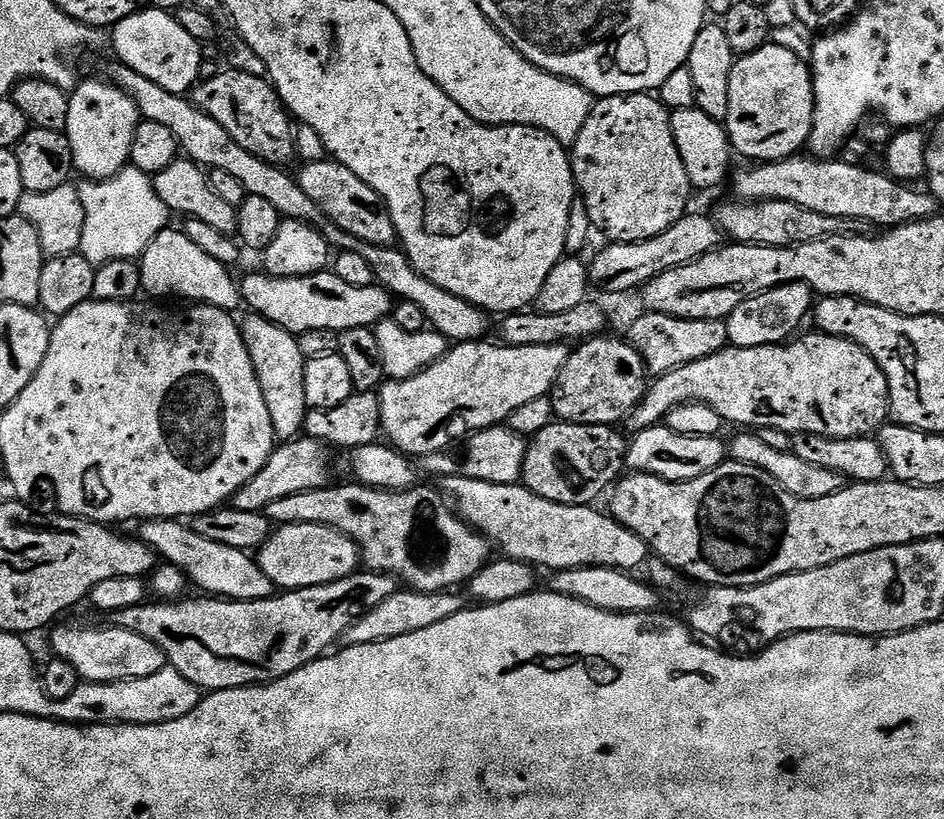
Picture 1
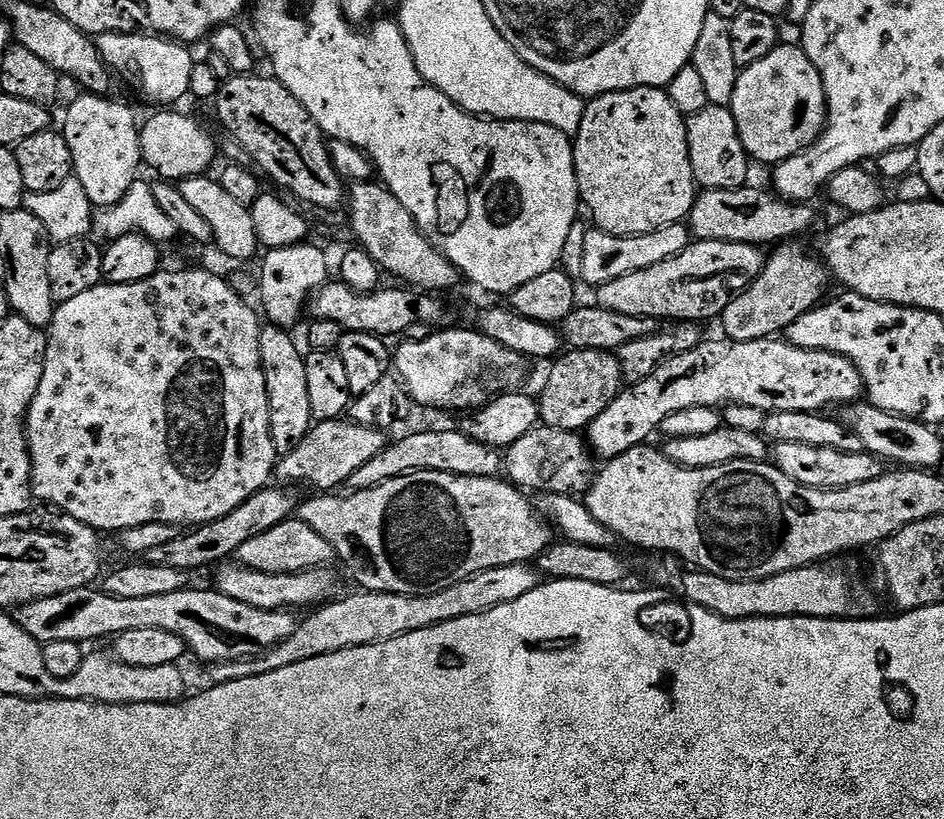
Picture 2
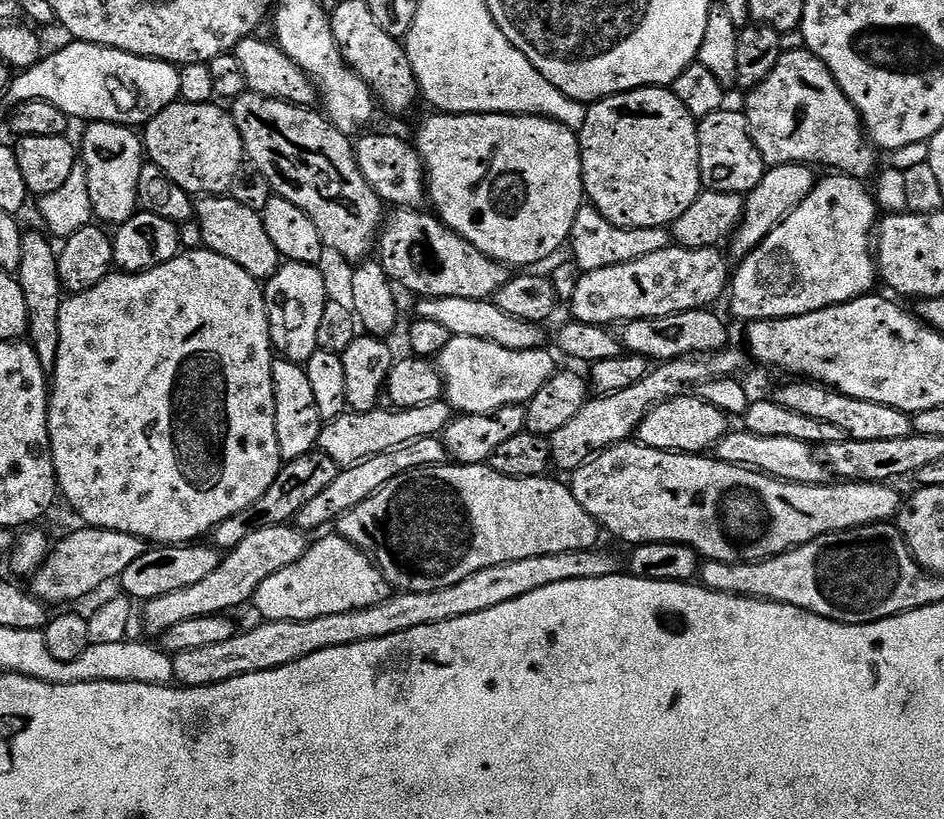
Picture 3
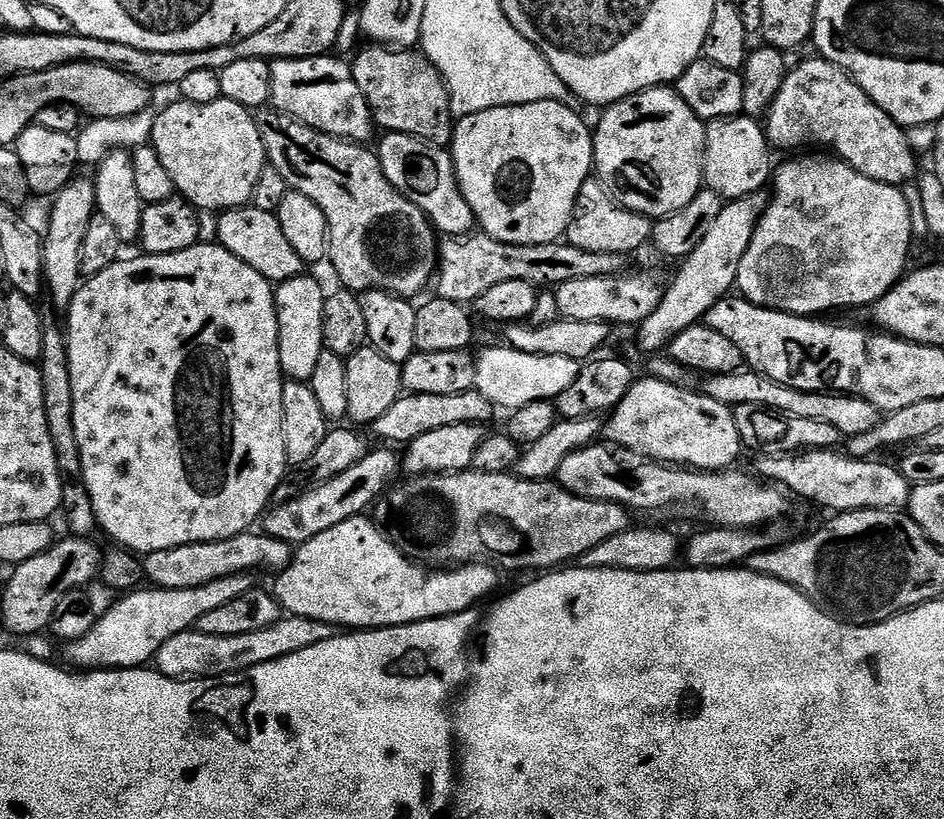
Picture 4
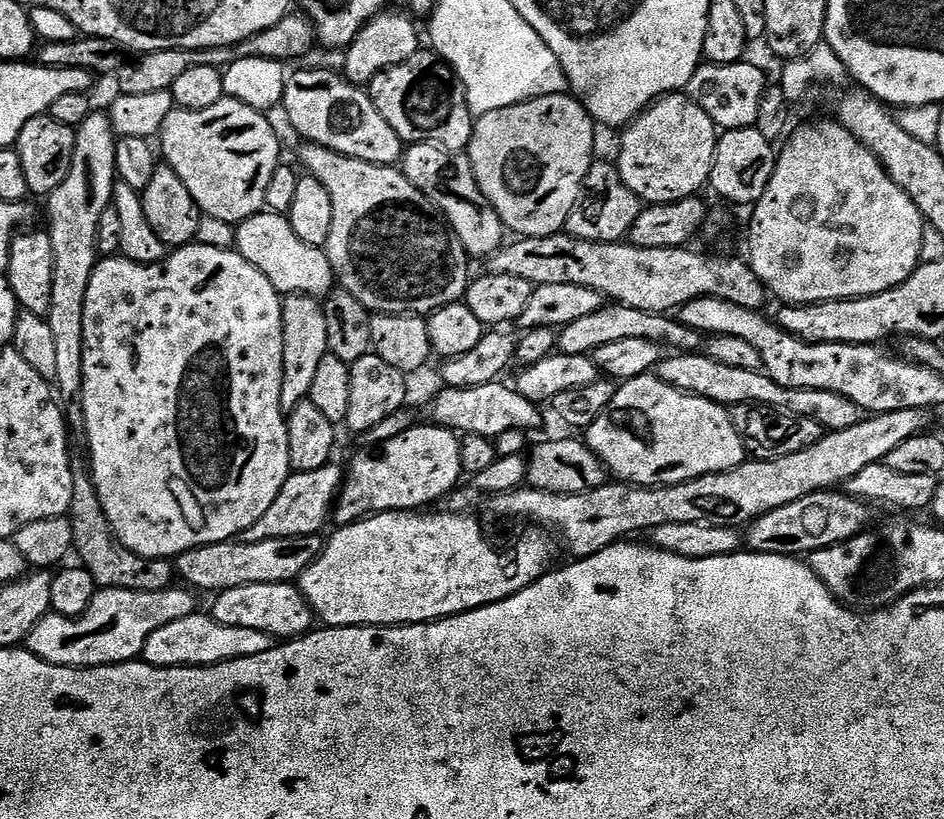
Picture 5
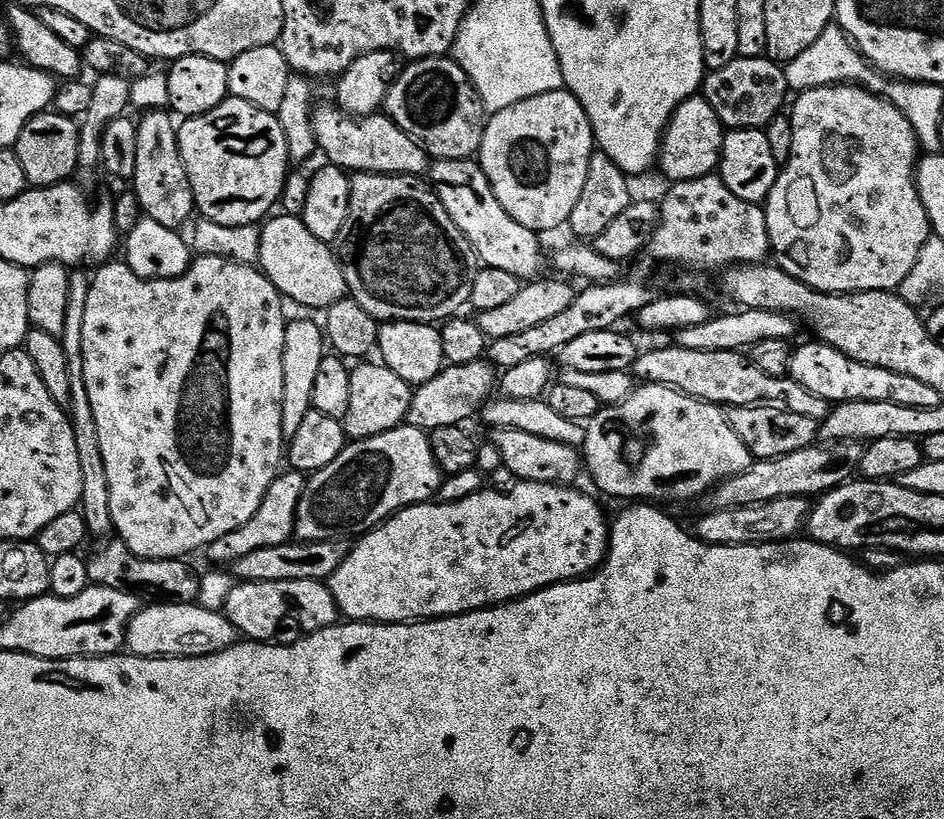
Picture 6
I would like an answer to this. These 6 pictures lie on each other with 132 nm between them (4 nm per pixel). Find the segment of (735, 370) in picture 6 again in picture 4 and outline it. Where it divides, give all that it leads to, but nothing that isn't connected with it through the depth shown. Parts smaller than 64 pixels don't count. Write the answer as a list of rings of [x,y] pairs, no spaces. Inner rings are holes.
[[[751,370],[731,372],[725,376],[709,376],[703,382],[705,383],[702,385],[704,395],[723,404],[729,406],[753,404],[754,406],[777,408],[798,418],[814,418],[814,422],[826,422],[829,426],[834,426],[839,430],[841,437],[844,438],[866,434],[868,430],[874,430],[882,419],[882,413],[860,396],[846,396],[835,392],[794,390],[774,382],[769,376],[762,376],[760,373]]]

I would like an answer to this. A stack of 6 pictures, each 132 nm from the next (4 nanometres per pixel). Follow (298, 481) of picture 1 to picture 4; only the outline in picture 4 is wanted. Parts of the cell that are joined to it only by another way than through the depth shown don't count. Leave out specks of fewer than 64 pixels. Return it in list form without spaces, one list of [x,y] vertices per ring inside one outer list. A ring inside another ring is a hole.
[[[477,390],[462,394],[422,394],[421,396],[404,394],[401,395],[398,402],[394,402],[394,406],[390,406],[390,410],[386,410],[386,414],[382,414],[382,418],[378,418],[378,422],[371,424],[370,428],[372,432],[376,432],[380,442],[387,442],[392,446],[397,446],[396,444],[407,446],[414,438],[418,438],[430,430],[442,430],[442,426],[454,426],[455,424],[487,425],[486,422],[491,418],[492,412],[494,413],[494,405]]]

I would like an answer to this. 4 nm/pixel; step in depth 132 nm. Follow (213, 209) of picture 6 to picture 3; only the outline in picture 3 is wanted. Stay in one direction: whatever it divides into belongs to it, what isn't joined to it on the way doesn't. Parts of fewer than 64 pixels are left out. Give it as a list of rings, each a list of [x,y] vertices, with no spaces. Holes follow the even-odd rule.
[[[177,102],[166,106],[162,114],[158,114],[143,125],[142,139],[144,141],[144,151],[147,159],[153,164],[162,166],[182,190],[193,194],[203,194],[204,196],[223,196],[231,193],[233,184],[240,177],[242,169],[246,164],[246,151],[244,149],[244,139],[231,111],[219,108],[219,103],[211,104],[185,104]]]

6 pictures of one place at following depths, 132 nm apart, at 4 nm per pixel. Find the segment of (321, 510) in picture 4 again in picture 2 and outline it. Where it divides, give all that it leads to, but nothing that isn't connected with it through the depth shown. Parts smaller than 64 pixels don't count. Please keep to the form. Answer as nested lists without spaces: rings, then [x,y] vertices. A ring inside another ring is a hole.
[[[459,430],[412,432],[401,440],[393,439],[387,448],[374,454],[374,458],[366,462],[366,466],[358,466],[358,470],[350,474],[347,487],[354,492],[366,490],[374,486],[382,486],[382,482],[390,482],[390,478],[398,478],[411,472],[445,472],[455,476],[496,478],[502,472],[502,456],[497,449],[482,446],[482,442],[474,442],[474,438]]]

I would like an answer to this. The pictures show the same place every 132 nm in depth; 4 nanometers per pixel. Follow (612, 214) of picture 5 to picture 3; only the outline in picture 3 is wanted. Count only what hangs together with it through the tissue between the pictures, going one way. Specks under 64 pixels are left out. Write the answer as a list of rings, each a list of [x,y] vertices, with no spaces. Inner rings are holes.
[[[585,206],[578,210],[574,218],[570,237],[571,259],[581,273],[590,270],[602,270],[606,266],[618,266],[622,262],[630,262],[638,258],[646,258],[646,254],[654,254],[658,250],[666,250],[673,243],[671,231],[663,228],[619,228],[614,226],[596,208]]]

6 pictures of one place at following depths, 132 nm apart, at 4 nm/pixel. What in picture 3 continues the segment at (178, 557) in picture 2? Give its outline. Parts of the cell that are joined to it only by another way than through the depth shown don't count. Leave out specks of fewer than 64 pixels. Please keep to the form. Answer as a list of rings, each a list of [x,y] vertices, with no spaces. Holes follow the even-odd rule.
[[[319,450],[297,460],[287,461],[281,467],[278,478],[274,478],[274,486],[270,486],[270,490],[266,490],[266,494],[262,494],[258,502],[246,506],[246,510],[214,526],[206,537],[207,543],[213,548],[231,550],[238,546],[238,542],[250,538],[250,534],[254,534],[257,530],[266,530],[266,526],[278,526],[295,521],[298,510],[302,510],[306,502],[322,494],[322,490],[326,490],[326,486],[330,486],[330,482],[338,478],[341,470],[340,464],[334,462],[334,458],[330,458],[325,452]]]

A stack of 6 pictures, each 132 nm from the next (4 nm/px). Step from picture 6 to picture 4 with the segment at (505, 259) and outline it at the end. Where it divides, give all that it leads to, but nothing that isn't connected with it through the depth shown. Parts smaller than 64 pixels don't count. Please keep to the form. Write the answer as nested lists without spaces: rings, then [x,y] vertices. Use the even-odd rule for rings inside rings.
[[[390,132],[381,137],[378,155],[382,174],[386,174],[390,186],[410,198],[410,202],[414,202],[414,206],[428,216],[437,233],[445,237],[469,235],[477,227],[476,215],[474,210],[470,210],[470,202],[466,202],[456,181],[451,151],[439,144],[431,144],[429,140],[401,132]]]

